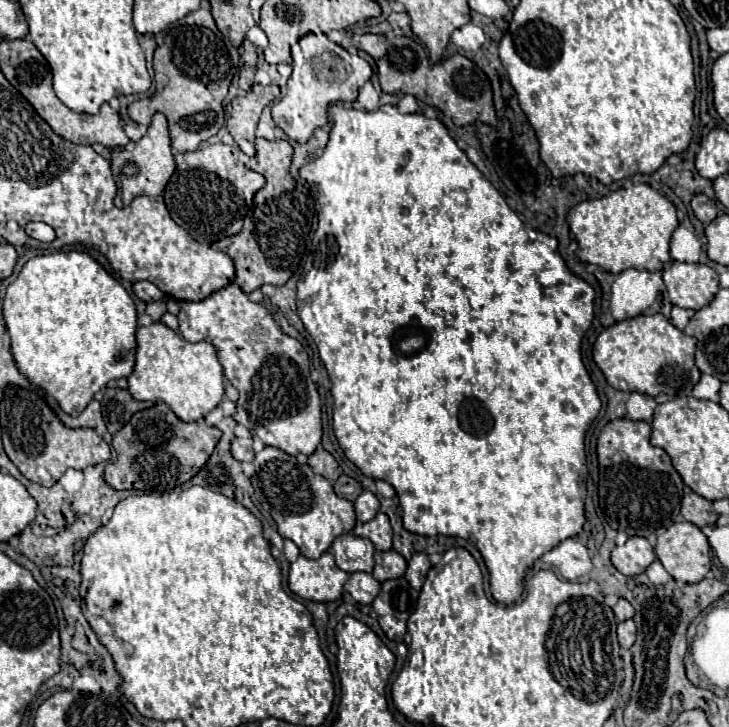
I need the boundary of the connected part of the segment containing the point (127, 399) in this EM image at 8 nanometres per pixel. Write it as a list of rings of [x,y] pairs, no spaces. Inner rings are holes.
[[[106,388],[102,398],[102,416],[110,434],[116,434],[138,410],[150,408],[152,402],[138,402],[122,388]]]

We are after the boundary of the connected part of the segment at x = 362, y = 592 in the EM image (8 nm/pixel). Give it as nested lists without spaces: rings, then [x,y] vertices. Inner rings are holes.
[[[354,572],[344,584],[344,591],[350,594],[358,604],[372,604],[372,600],[380,592],[380,582],[366,572]]]

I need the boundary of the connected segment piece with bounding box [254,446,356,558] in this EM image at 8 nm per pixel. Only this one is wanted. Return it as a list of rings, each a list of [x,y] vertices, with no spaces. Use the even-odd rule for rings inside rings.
[[[266,446],[260,454],[256,454],[254,466],[254,480],[258,482],[262,508],[278,524],[280,536],[292,540],[304,556],[320,558],[330,548],[334,538],[352,532],[356,524],[354,504],[336,496],[332,484],[326,478],[314,474],[308,464],[300,464],[296,456]]]

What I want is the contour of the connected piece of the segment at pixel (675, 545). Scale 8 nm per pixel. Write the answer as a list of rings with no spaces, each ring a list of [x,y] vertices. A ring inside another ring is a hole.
[[[672,524],[658,534],[656,556],[680,584],[700,582],[710,570],[710,546],[704,532],[690,524]]]

